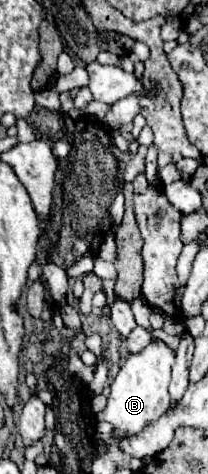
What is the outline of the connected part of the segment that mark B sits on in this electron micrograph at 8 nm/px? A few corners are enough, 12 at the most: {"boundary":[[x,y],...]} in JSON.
{"boundary":[[161,339],[129,353],[107,409],[121,435],[169,407],[173,351]]}

